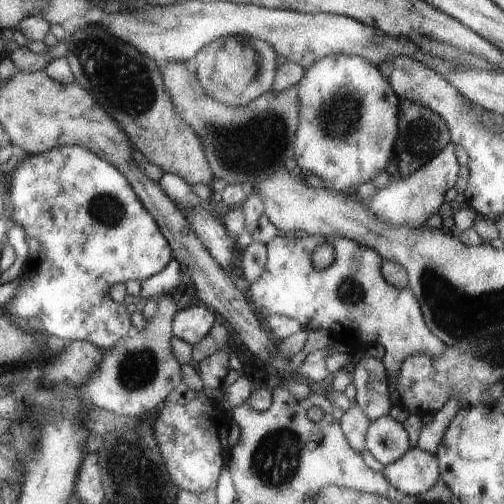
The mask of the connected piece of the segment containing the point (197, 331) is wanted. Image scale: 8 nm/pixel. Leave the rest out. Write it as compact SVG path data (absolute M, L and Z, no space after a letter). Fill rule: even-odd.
M197 306L180 310L172 317L171 334L189 345L199 343L219 318L208 307Z

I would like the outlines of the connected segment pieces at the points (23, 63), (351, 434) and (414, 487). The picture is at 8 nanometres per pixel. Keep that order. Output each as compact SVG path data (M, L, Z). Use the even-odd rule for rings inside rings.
M62 39L45 52L35 53L25 47L16 47L9 52L8 56L11 58L16 70L36 72L43 70L53 58L65 57L65 52L67 52L67 46L65 46Z
M355 402L351 403L349 408L343 412L337 424L339 424L347 446L353 452L361 454L365 448L364 440L366 430L370 424L369 420L365 418L365 414L362 414L361 408Z
M409 448L401 458L387 464L380 474L390 486L405 495L419 495L439 478L434 454Z

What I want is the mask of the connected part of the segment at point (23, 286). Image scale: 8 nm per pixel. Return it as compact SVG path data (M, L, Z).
M57 146L43 154L33 154L33 156L25 156L23 160L19 160L13 170L2 177L2 181L6 188L6 193L3 195L6 209L10 214L9 224L17 224L23 228L25 232L25 242L27 242L27 261L32 266L30 272L21 272L21 280L19 280L19 288L15 292L15 296L5 304L4 308L9 312L9 315L15 319L31 318L33 316L39 317L43 325L43 332L47 336L57 336L59 340L64 342L73 342L81 340L81 342L89 342L91 345L97 346L99 350L107 350L121 339L129 330L130 315L127 314L122 304L115 304L110 301L108 291L111 285L116 283L124 283L125 281L135 280L143 282L149 276L153 276L163 271L163 268L169 263L173 254L165 241L165 238L159 232L159 226L155 224L155 220L151 218L151 214L143 208L141 202L136 198L132 189L129 187L127 180L121 175L121 172L107 164L103 158L91 154L87 148L81 146Z

